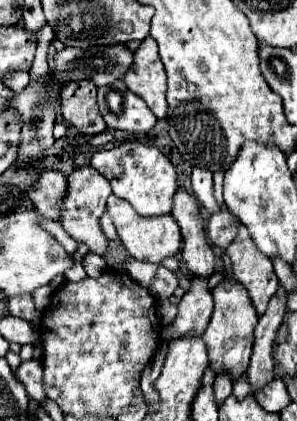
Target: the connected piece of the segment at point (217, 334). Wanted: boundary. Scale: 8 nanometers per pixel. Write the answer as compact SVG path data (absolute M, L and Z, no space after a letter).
M221 281L213 289L213 299L215 299L215 311L209 321L209 327L203 333L207 355L209 355L209 367L215 367L217 375L227 373L233 381L239 381L249 367L253 341L255 341L253 331L257 323L257 311L249 299L247 289L237 281Z

